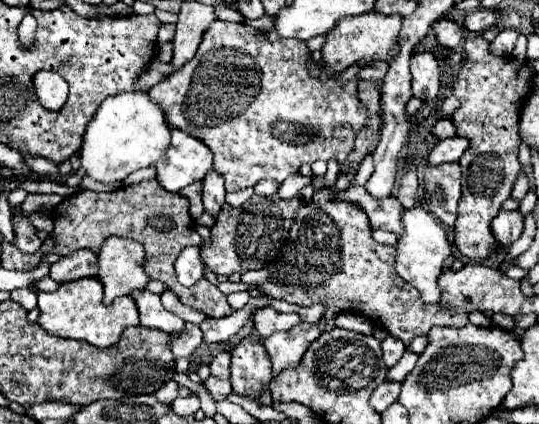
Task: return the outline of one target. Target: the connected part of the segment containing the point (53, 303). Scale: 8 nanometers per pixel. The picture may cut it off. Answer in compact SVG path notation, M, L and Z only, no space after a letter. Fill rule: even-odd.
M89 277L89 279L77 279L77 281L69 281L69 283L61 283L57 291L53 293L37 293L39 297L39 325L57 337L69 337L69 339L83 339L95 347L111 347L119 341L121 333L125 327L129 325L139 325L139 311L137 305L131 297L119 297L117 301L113 301L113 305L103 305L103 285L97 277Z

